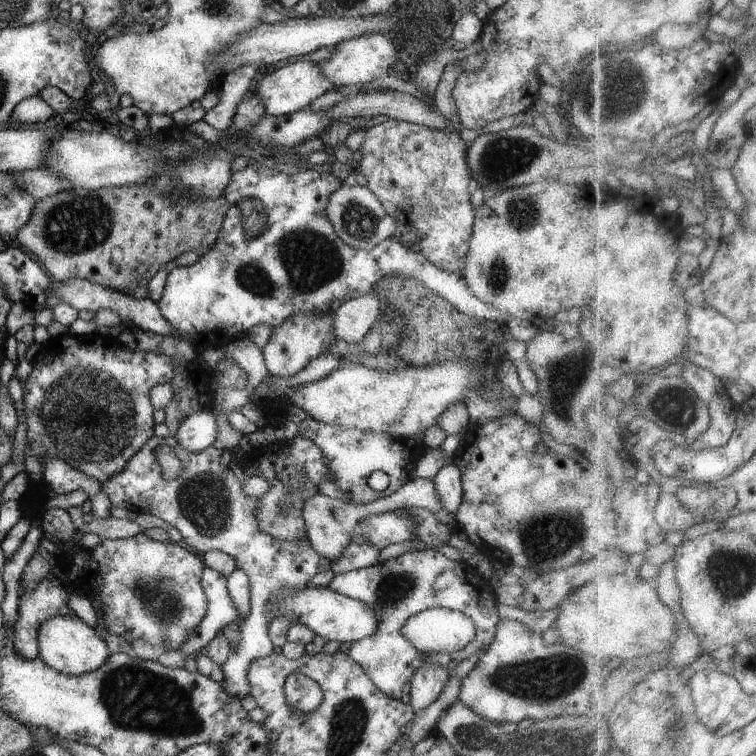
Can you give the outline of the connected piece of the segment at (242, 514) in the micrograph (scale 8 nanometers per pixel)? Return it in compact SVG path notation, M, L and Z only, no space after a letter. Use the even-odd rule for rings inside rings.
M154 435L118 474L102 483L103 492L112 507L151 514L165 520L181 532L181 543L186 548L200 555L206 551L221 550L234 558L237 568L248 575L251 611L246 620L240 621L239 643L221 668L226 679L223 689L240 700L249 694L247 670L250 663L273 653L274 645L268 635L273 602L284 593L304 588L318 572L331 569L331 562L318 554L307 536L305 539L279 540L259 529L257 510L260 500L243 491L244 481L248 479L230 451L210 445L193 453L177 446L177 440L172 435L167 438ZM164 445L183 462L181 475L170 480L163 477L155 455L157 449Z

